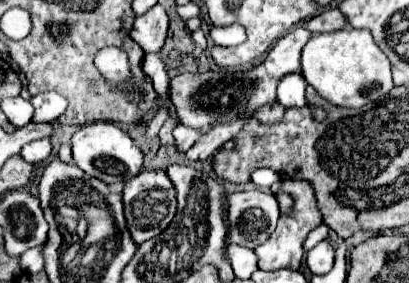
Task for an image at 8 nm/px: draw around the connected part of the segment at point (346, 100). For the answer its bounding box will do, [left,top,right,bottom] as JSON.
[301,28,393,108]

